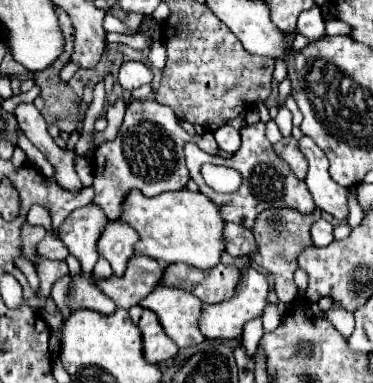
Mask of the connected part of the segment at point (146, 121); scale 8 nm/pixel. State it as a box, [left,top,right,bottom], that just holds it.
[94,98,219,220]

